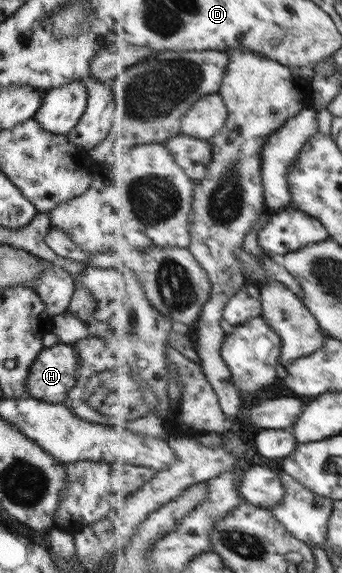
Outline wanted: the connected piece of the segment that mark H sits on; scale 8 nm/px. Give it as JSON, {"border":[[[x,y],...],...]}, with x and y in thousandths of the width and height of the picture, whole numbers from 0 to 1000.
{"border":[[[170,597],[126,607],[88,640],[82,684],[88,693],[170,705],[222,672],[234,621],[211,600]]]}

